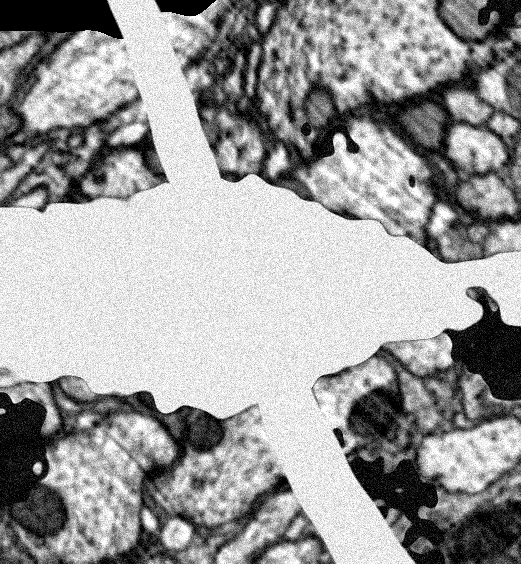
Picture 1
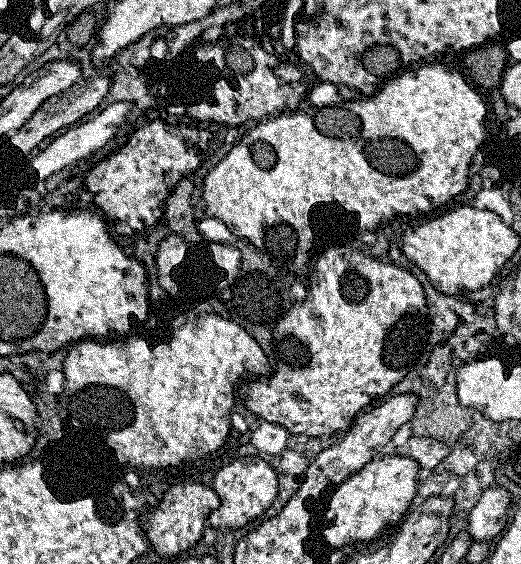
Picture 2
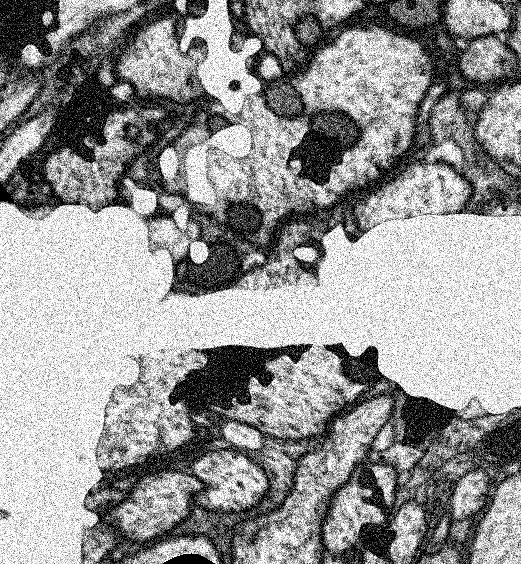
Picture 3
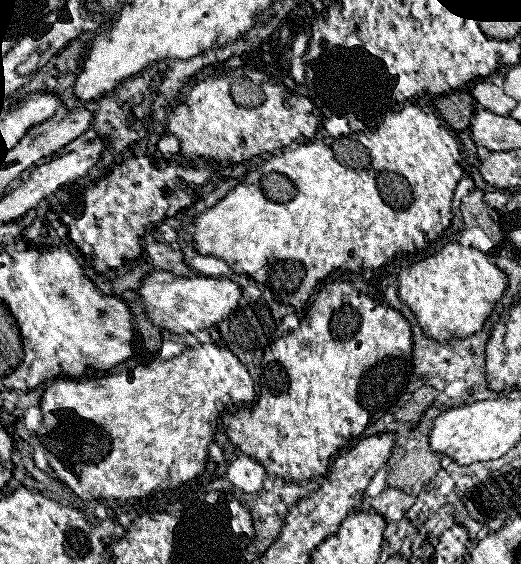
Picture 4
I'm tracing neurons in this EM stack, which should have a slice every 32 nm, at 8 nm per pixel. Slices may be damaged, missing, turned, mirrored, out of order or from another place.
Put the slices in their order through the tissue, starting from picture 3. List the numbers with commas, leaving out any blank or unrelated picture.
3, 4, 2, 1

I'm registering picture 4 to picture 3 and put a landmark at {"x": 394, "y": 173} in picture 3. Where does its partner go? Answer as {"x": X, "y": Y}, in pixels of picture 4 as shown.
{"x": 436, "y": 248}

